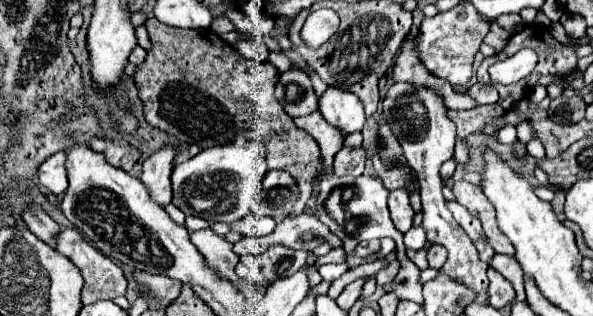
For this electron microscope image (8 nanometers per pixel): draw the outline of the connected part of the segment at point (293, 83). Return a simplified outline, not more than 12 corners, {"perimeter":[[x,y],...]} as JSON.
{"perimeter":[[305,71],[281,73],[275,97],[289,117],[319,109]]}

